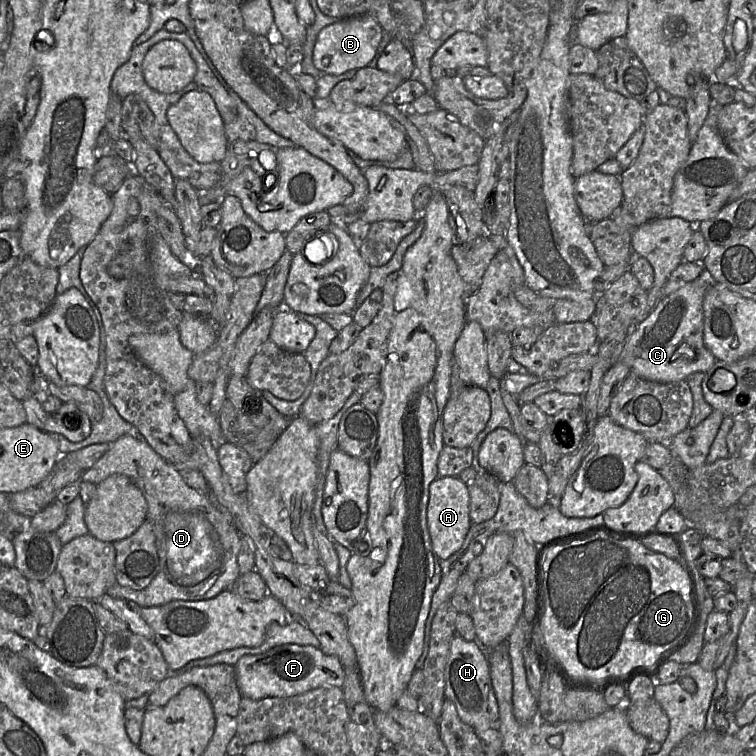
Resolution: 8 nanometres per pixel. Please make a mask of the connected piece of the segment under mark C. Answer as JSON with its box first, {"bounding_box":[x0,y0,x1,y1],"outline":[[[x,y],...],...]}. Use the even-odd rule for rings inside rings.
{"bounding_box":[618,277,717,383],"outline":[[[701,277],[662,297],[649,314],[632,328],[618,361],[627,365],[638,377],[661,383],[686,381],[693,373],[707,373],[717,360],[703,338],[703,299],[712,283]]]}

